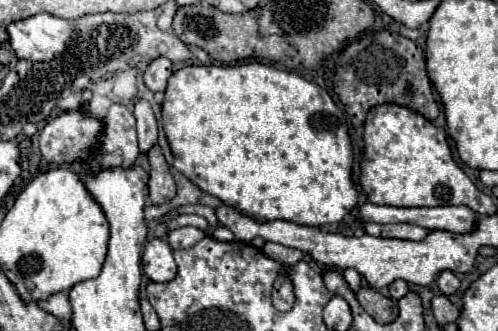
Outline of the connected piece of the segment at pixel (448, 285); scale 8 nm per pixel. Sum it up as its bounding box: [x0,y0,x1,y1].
[438,270,460,294]

